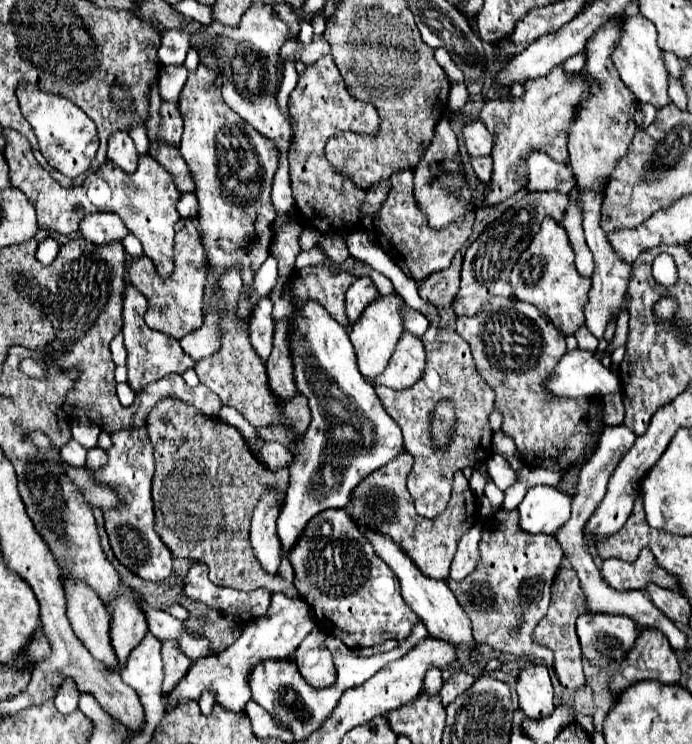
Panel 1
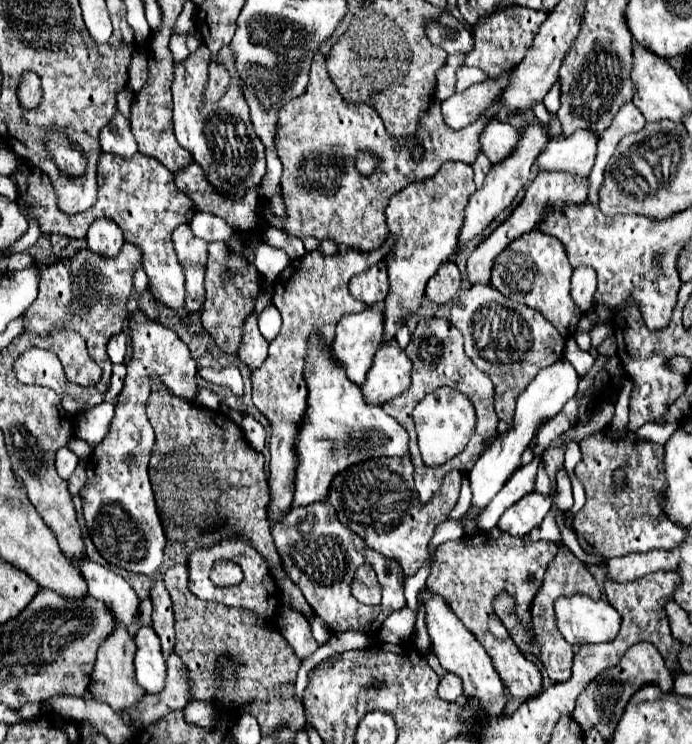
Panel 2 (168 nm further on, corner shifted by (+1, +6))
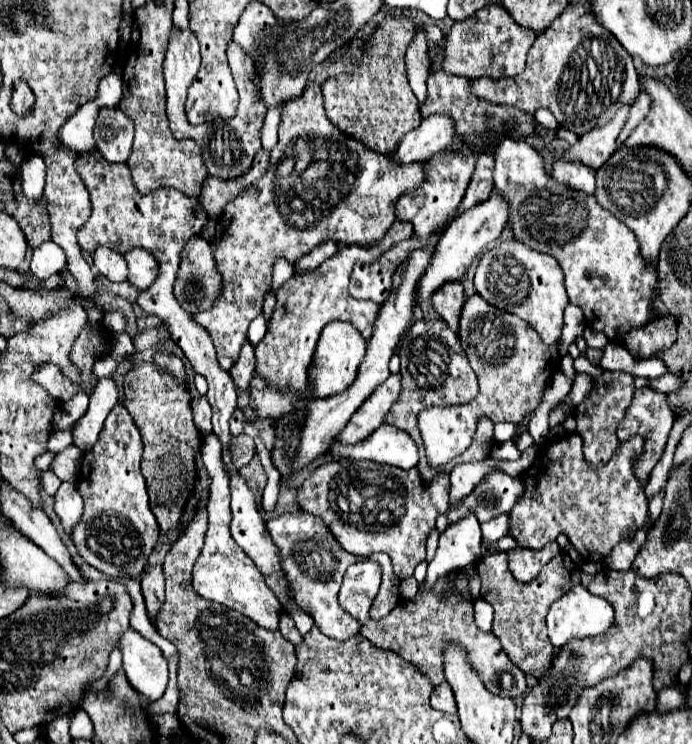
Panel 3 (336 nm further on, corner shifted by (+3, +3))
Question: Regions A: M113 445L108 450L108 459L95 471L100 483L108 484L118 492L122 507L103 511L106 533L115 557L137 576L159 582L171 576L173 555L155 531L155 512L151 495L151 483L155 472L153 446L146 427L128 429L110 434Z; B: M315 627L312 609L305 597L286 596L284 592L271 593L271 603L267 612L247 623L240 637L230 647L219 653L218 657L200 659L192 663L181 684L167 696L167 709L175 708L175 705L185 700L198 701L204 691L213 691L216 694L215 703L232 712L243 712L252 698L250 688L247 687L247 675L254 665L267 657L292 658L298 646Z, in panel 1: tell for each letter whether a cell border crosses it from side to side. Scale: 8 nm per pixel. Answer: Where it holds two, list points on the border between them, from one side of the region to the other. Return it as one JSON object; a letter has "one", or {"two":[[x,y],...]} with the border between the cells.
{"A":"one","B":"one"}

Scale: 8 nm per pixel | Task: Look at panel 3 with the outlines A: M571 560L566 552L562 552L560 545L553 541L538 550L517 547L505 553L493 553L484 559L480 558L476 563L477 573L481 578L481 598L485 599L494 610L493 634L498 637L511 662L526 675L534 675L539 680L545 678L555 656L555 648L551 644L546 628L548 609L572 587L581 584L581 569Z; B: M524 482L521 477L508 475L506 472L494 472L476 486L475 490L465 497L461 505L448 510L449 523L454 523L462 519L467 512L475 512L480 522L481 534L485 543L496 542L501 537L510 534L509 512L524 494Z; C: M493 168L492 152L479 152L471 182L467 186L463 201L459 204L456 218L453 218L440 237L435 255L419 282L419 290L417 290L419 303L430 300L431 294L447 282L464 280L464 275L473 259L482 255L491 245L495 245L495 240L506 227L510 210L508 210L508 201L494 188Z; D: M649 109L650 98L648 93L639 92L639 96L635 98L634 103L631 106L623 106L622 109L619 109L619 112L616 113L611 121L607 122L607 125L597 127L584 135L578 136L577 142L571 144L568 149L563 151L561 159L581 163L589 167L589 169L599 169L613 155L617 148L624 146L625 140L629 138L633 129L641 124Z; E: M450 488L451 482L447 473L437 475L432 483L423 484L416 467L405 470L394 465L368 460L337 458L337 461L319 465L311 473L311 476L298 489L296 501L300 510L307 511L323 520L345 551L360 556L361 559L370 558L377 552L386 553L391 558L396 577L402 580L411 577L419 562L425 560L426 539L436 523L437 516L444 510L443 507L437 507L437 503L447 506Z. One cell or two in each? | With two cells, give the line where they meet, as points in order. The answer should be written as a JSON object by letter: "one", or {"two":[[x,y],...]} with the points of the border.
{"A":{"two":[[506,552],[508,570],[519,582],[533,580],[540,569],[559,551],[561,552]]},"B":{"two":[[507,513],[499,514],[480,523]]},"C":{"two":[[494,188],[484,200],[456,216]]},"D":{"two":[[630,106],[625,123],[615,140],[617,147]]},"E":"one"}

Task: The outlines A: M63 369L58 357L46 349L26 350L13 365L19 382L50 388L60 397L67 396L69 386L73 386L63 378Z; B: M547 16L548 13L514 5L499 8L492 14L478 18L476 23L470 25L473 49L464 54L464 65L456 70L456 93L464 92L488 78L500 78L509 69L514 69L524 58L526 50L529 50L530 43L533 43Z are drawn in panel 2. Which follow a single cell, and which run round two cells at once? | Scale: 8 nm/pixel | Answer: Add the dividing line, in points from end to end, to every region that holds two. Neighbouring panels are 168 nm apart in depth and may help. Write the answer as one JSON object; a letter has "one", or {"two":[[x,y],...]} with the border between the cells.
{"A":"one","B":{"two":[[463,65],[475,66],[488,77]]}}

